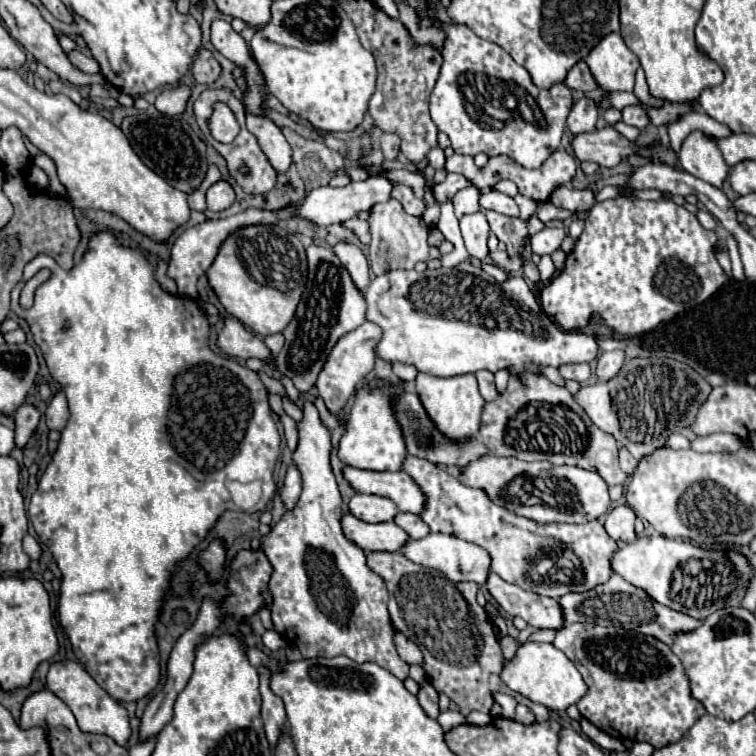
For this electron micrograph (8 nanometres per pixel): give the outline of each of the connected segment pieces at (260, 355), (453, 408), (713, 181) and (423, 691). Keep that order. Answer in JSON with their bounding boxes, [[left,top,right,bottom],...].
[[216,317,270,361],[414,373,486,441],[678,131,730,189],[418,683,440,719]]

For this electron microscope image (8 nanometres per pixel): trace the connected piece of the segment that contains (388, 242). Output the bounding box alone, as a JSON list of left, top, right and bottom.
[370,199,428,275]

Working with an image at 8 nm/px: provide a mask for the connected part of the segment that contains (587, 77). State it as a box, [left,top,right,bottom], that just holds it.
[564,61,598,93]

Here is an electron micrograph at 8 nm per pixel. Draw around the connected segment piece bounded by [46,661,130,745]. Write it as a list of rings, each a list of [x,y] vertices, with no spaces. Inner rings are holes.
[[[56,661],[50,665],[48,677],[46,677],[46,685],[48,689],[60,697],[70,711],[74,713],[78,725],[82,731],[86,733],[102,733],[112,737],[118,745],[124,745],[130,737],[130,725],[128,725],[128,715],[126,709],[116,703],[86,671],[84,667],[80,667],[78,661]]]

